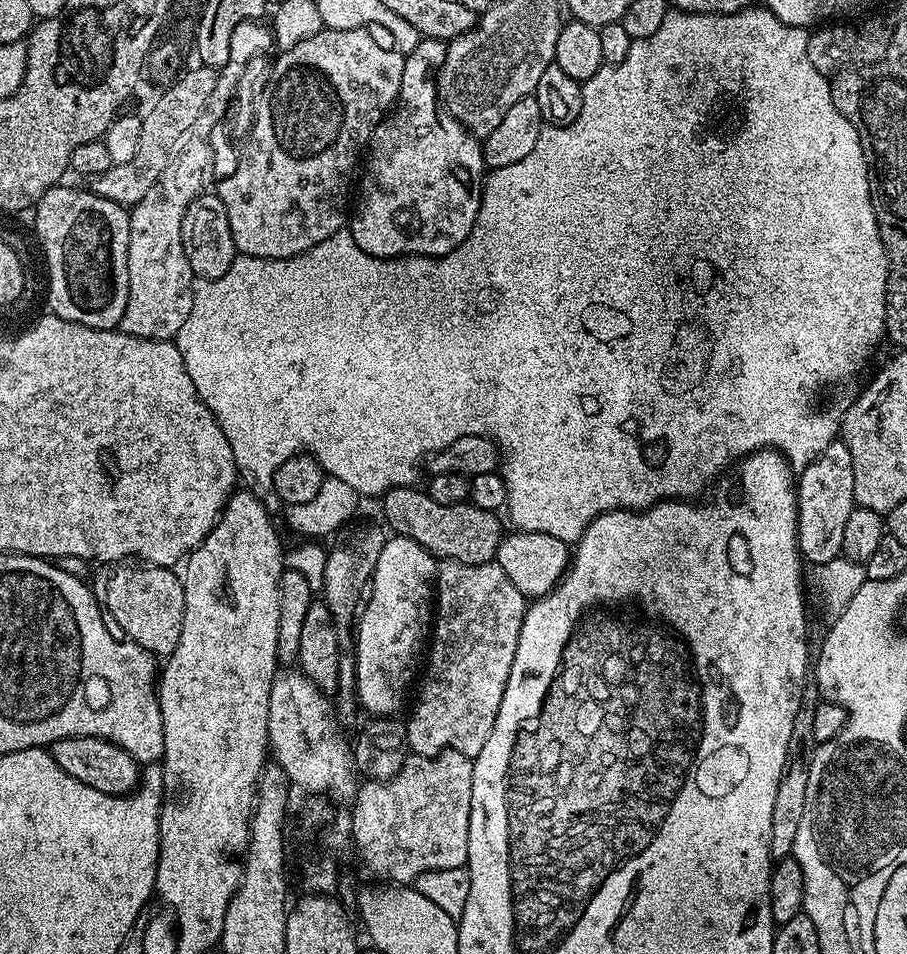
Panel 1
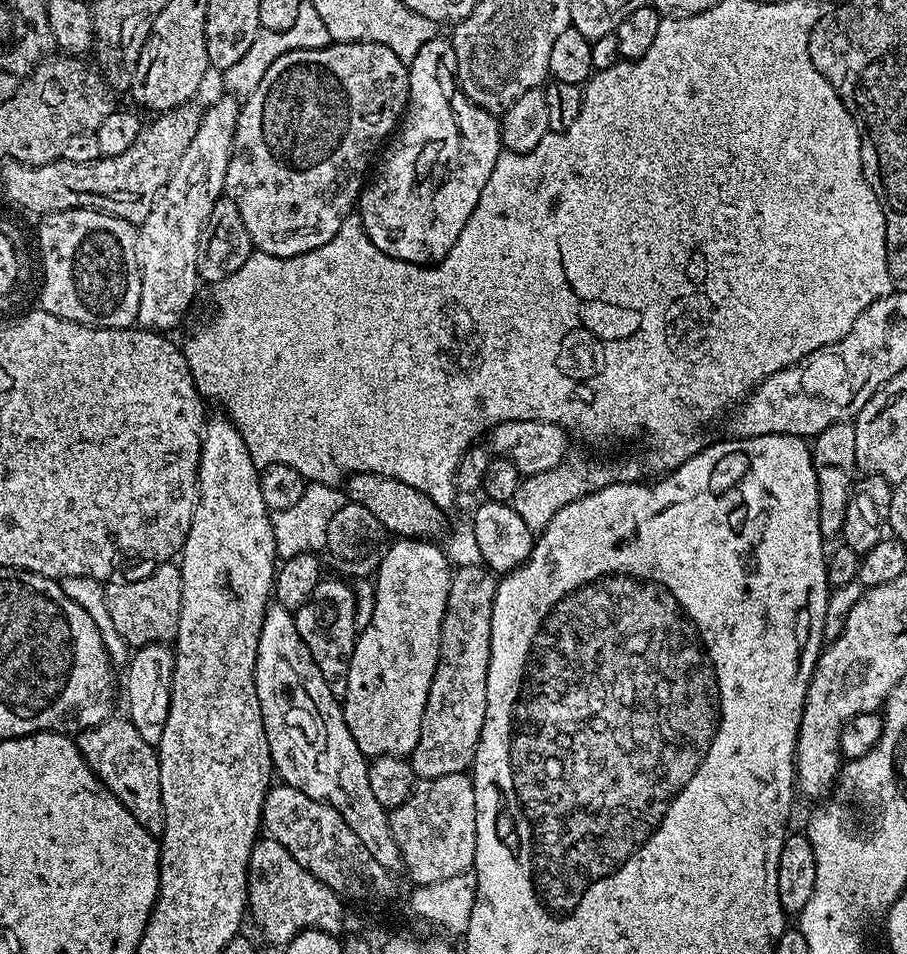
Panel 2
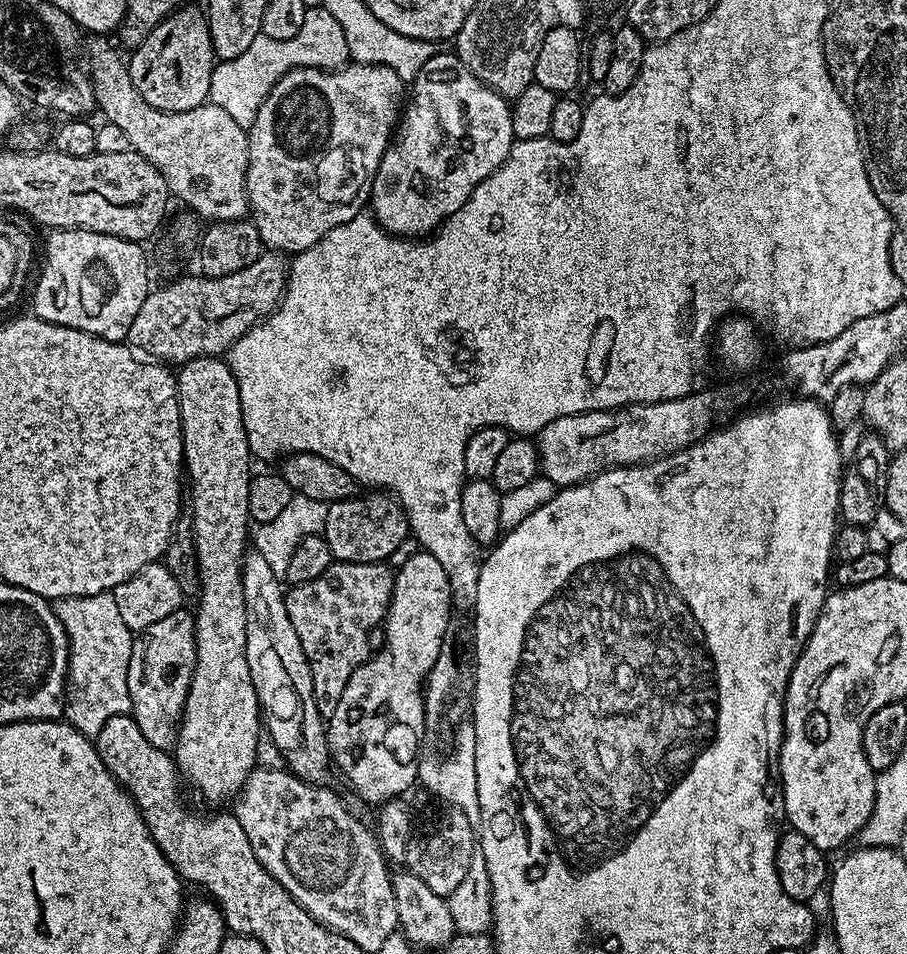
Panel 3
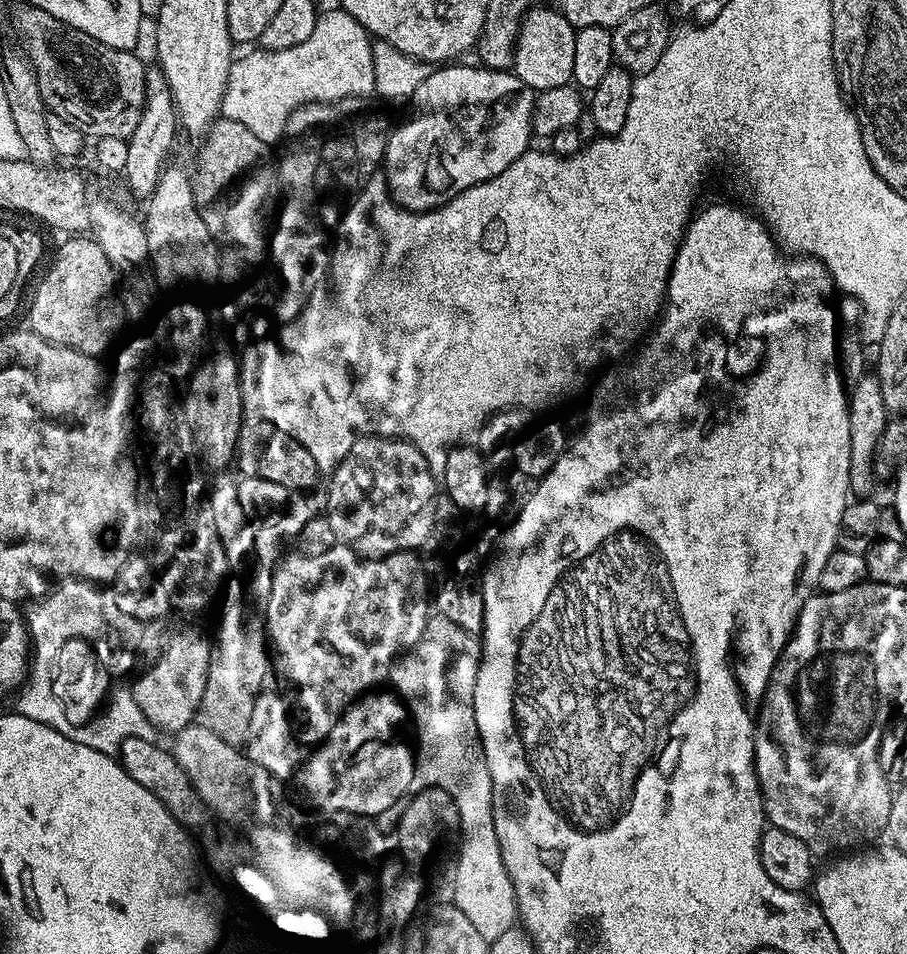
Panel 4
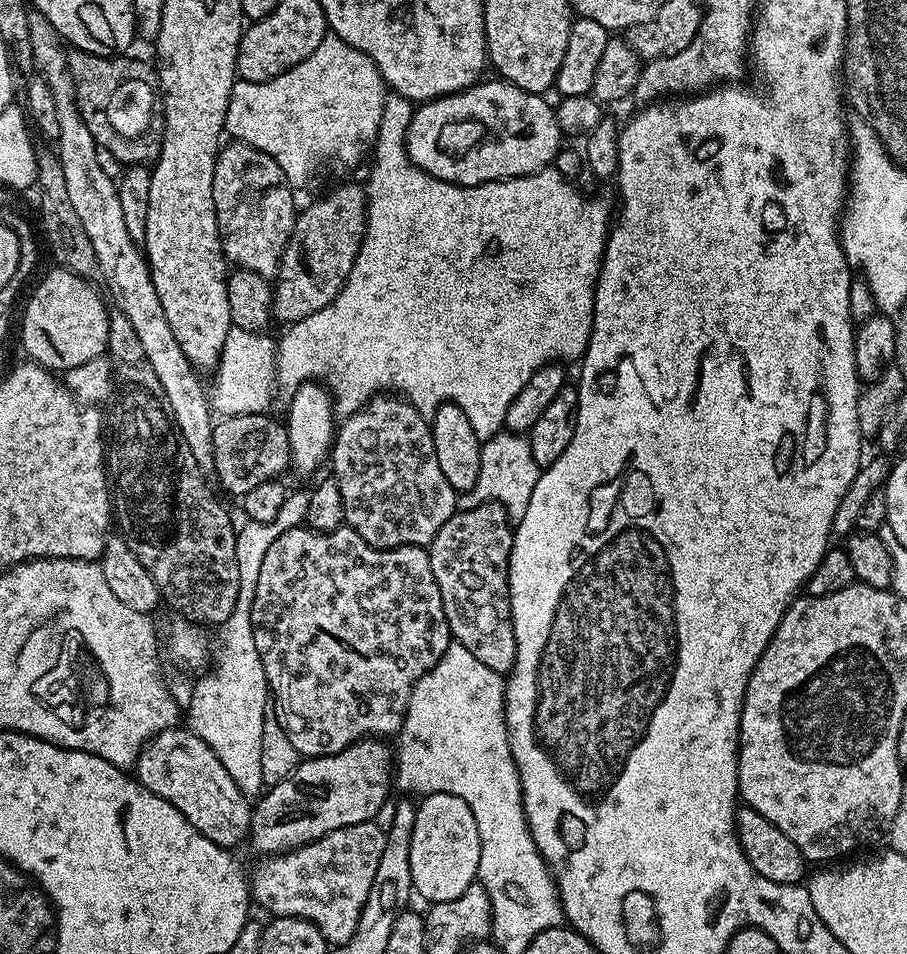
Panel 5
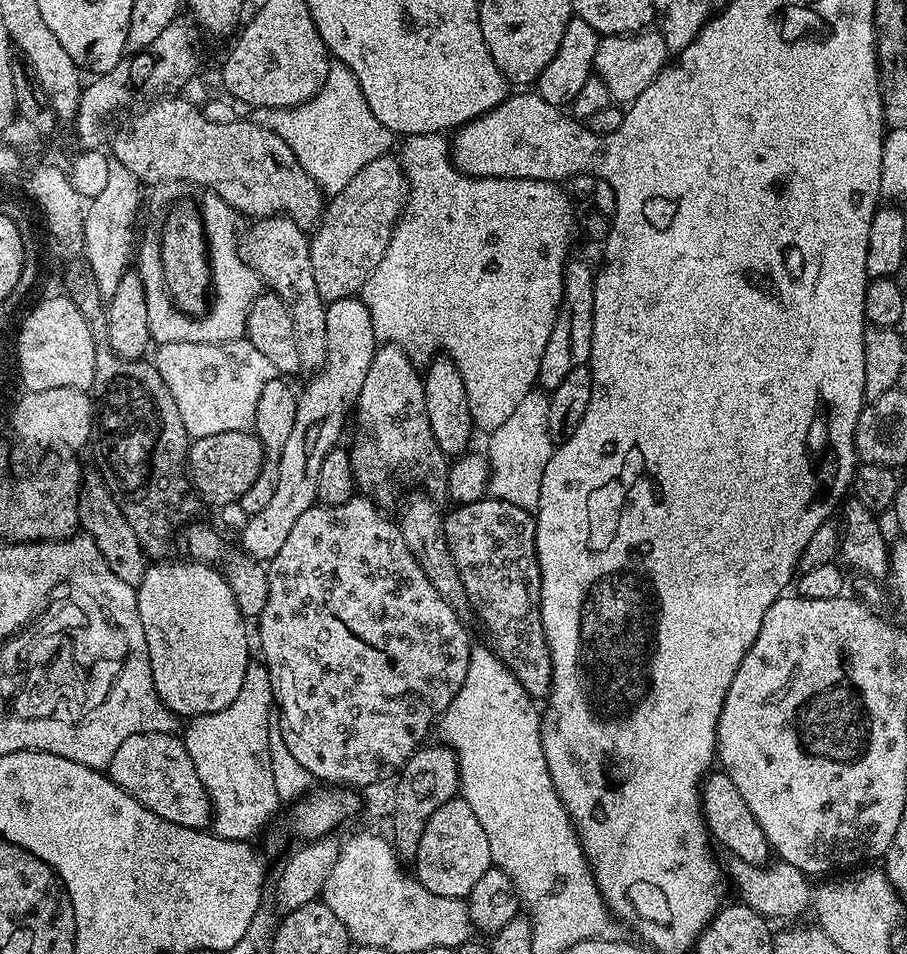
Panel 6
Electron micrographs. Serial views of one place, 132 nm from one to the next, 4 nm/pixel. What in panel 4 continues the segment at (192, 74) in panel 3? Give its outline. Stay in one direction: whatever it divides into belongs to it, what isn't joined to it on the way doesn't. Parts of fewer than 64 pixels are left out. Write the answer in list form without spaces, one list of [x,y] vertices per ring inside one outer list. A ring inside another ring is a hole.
[[[149,67],[144,76],[144,108],[139,116],[139,124],[129,133],[126,166],[122,173],[131,192],[141,200],[147,200],[152,196],[165,167],[164,160],[172,148],[177,130],[178,117],[165,76],[159,67]]]

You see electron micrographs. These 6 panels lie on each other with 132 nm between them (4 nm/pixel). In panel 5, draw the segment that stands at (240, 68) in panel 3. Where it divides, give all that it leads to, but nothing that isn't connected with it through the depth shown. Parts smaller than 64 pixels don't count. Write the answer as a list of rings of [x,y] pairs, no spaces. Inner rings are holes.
[[[326,34],[310,58],[282,74],[261,84],[237,79],[224,130],[233,141],[270,154],[289,185],[299,190],[323,168],[352,168],[373,151],[385,95],[384,77],[375,62],[342,38]]]

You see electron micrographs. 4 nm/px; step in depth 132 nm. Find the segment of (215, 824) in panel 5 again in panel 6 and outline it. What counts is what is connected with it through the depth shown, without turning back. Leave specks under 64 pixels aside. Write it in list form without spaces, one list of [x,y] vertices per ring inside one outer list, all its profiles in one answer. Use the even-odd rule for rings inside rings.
[[[170,733],[130,734],[118,750],[114,750],[114,758],[108,763],[106,775],[122,790],[152,813],[168,822],[187,828],[207,829],[212,823],[214,811],[212,800],[208,796],[206,786],[202,786],[202,778],[195,770],[195,764],[186,750],[183,739]]]

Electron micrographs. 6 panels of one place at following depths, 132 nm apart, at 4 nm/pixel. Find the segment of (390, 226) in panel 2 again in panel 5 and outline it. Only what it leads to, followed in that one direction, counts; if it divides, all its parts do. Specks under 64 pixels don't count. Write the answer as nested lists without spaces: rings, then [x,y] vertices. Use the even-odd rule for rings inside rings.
[[[481,79],[450,96],[438,96],[435,100],[421,103],[413,111],[404,146],[408,149],[408,157],[423,172],[451,184],[478,186],[509,176],[533,176],[555,161],[562,147],[555,107],[551,103],[548,105],[543,95],[523,92],[506,80],[488,79]]]

